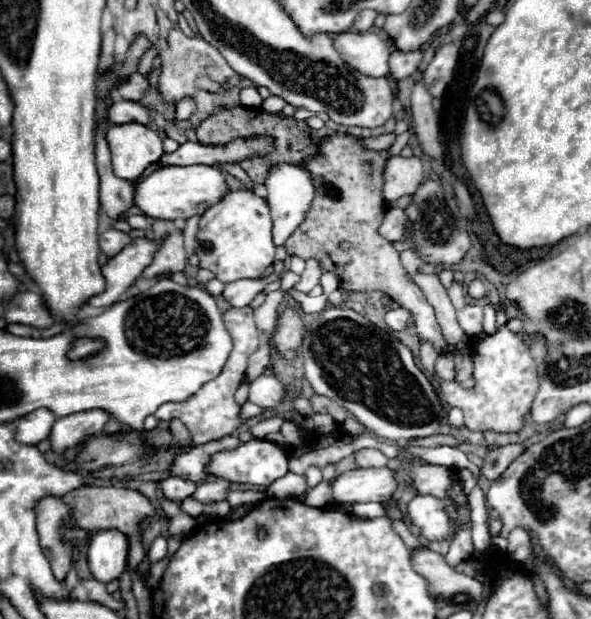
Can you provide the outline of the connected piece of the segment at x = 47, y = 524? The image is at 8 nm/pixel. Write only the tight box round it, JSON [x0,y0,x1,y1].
[36,496,72,582]

